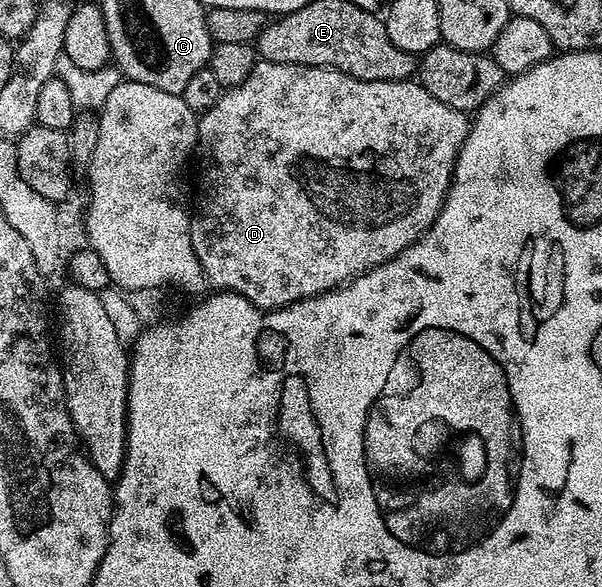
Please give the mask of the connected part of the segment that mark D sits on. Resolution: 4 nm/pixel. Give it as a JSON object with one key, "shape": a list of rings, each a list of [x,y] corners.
{"shape":[[[260,60],[253,66],[251,74],[244,79],[239,86],[228,88],[209,107],[209,111],[203,113],[199,118],[199,139],[197,142],[198,152],[203,152],[203,178],[200,179],[199,185],[203,188],[203,198],[199,201],[199,206],[194,206],[193,216],[191,218],[191,246],[193,251],[197,251],[197,259],[201,263],[203,273],[207,276],[208,282],[216,290],[226,291],[228,293],[240,293],[249,303],[253,303],[258,309],[283,309],[295,301],[304,301],[306,297],[316,297],[318,293],[327,293],[331,289],[337,289],[341,285],[346,285],[352,277],[359,277],[369,269],[376,269],[377,266],[383,265],[386,261],[392,261],[398,253],[405,247],[409,247],[418,239],[420,234],[426,231],[431,224],[435,222],[435,216],[439,213],[439,208],[443,206],[443,199],[447,195],[447,187],[451,184],[451,174],[455,172],[455,158],[459,156],[459,149],[463,145],[463,140],[467,138],[469,128],[469,117],[462,109],[454,109],[441,99],[433,99],[429,91],[425,91],[418,80],[408,79],[406,81],[362,81],[353,79],[336,69],[322,69],[312,65],[290,65],[289,63],[273,63],[272,61]]]}

